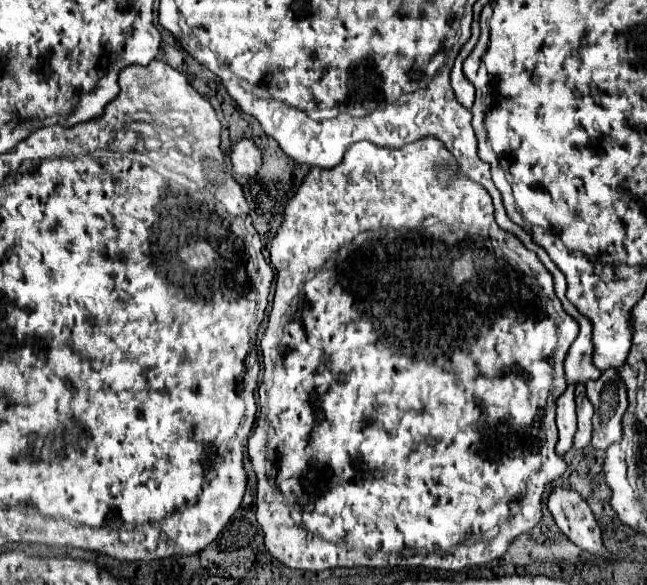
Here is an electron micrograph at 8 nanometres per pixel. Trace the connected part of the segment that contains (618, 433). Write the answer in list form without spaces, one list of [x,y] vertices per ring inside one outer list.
[[[601,376],[599,380],[585,382],[585,386],[587,386],[587,398],[595,406],[591,446],[605,450],[613,442],[619,442],[623,436],[621,416],[625,414],[625,410],[619,406],[617,378]]]

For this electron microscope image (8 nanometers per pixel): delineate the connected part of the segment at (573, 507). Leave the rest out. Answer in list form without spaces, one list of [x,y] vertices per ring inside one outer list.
[[[557,486],[553,488],[553,492],[549,494],[547,500],[547,508],[553,514],[557,526],[561,528],[561,532],[575,542],[577,546],[581,546],[583,550],[595,554],[595,556],[603,556],[603,558],[613,558],[601,540],[601,528],[589,508],[589,504],[571,488],[563,488]]]

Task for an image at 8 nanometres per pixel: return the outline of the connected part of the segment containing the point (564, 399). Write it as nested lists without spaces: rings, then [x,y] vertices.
[[[569,384],[565,392],[557,398],[557,428],[559,428],[559,442],[557,454],[565,454],[573,446],[573,436],[577,432],[577,416],[575,416],[575,402],[573,402],[575,386]]]

